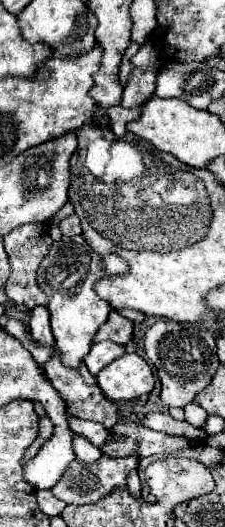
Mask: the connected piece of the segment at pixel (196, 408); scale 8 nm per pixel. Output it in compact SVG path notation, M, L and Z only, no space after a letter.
M189 403L185 405L185 421L189 421L193 427L203 427L207 419L207 411L199 403Z

